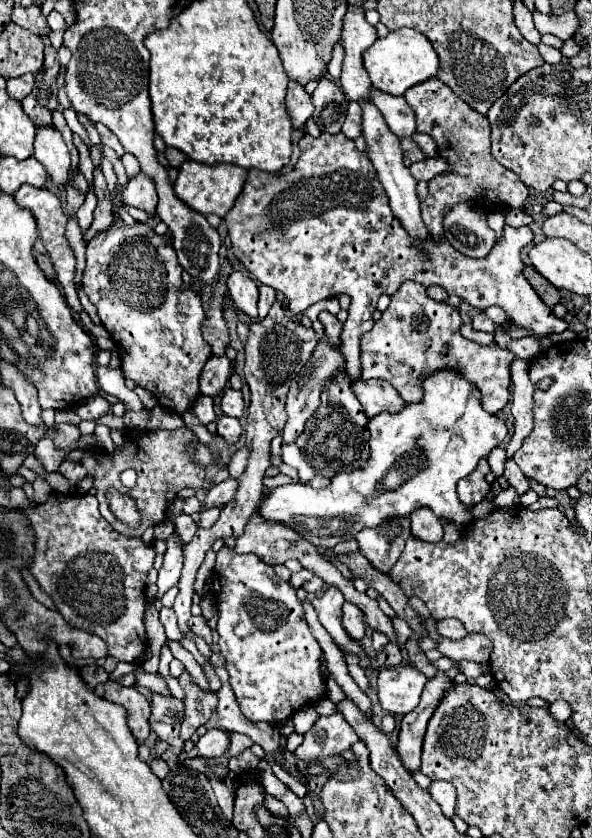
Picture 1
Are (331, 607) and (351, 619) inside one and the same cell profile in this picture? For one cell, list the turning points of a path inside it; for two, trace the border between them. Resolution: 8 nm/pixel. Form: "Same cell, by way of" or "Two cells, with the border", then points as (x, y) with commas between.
Two cells, with the border (345, 601), (342, 608), (342, 626), (344, 627), (346, 634), (348, 634), (348, 636), (353, 641), (360, 641)

